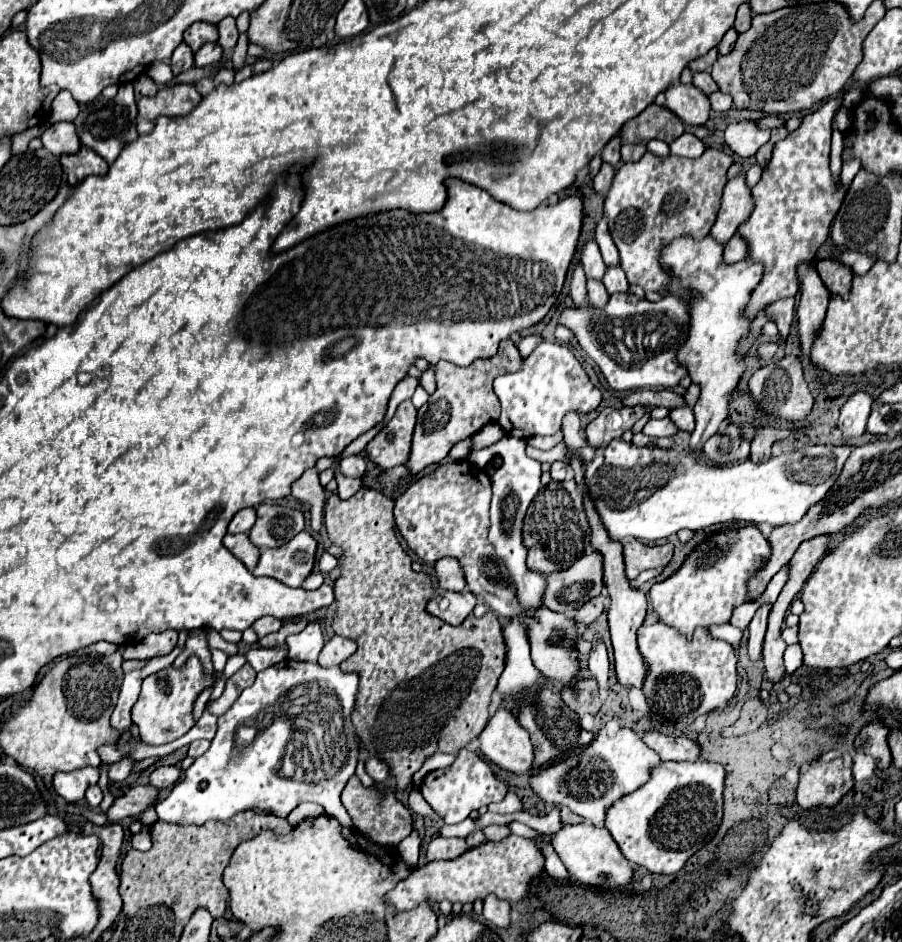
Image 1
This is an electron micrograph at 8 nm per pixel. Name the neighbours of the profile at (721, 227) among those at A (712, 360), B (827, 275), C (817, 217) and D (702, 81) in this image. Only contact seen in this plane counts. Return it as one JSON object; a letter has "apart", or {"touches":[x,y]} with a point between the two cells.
{"A":{"touches":[715,240]},"B":"apart","C":{"touches":[749,214]},"D":"apart"}

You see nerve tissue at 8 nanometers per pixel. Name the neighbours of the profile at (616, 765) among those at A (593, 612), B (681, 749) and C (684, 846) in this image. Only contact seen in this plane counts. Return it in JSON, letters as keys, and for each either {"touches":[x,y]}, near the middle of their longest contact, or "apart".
{"A":"apart","B":{"touches":[652,749]},"C":{"touches":[630,793]}}

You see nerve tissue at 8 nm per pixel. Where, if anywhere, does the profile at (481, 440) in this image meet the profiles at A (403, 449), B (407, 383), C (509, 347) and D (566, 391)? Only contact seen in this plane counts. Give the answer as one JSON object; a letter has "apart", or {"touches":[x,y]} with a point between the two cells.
{"A":"apart","B":"apart","C":{"touches":[481,427]},"D":{"touches":[501,427]}}

